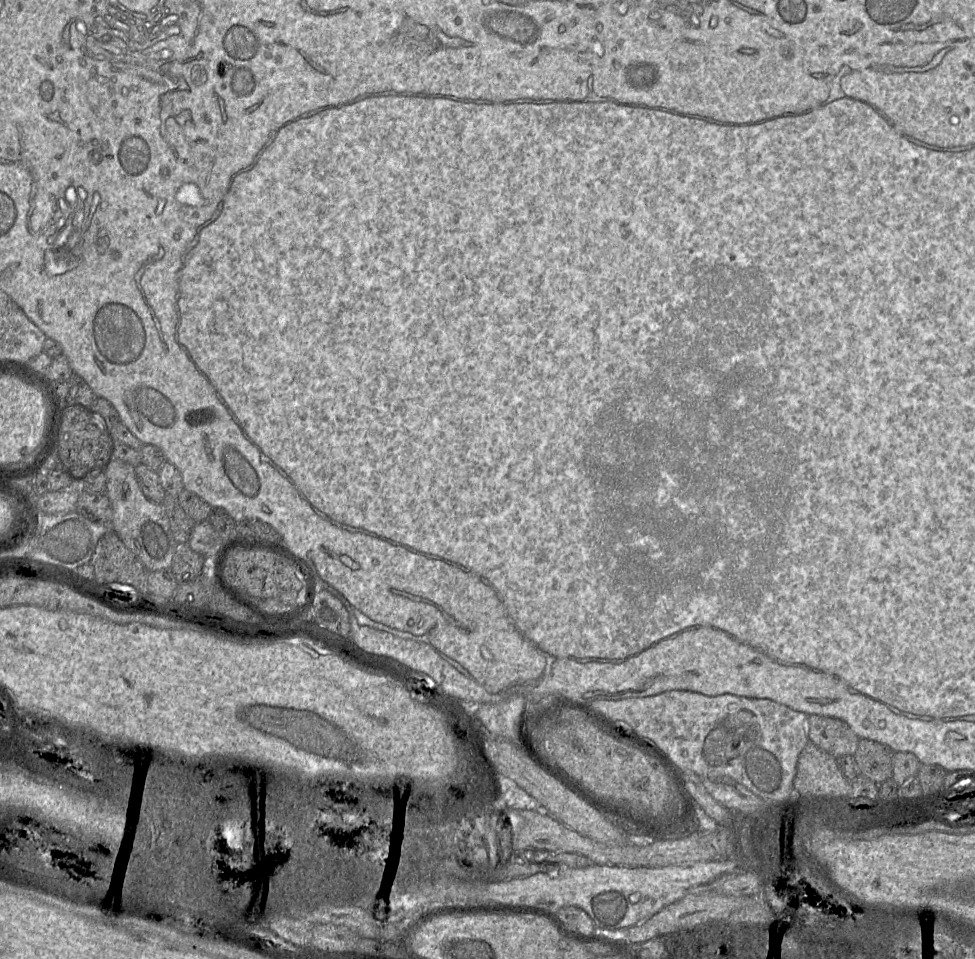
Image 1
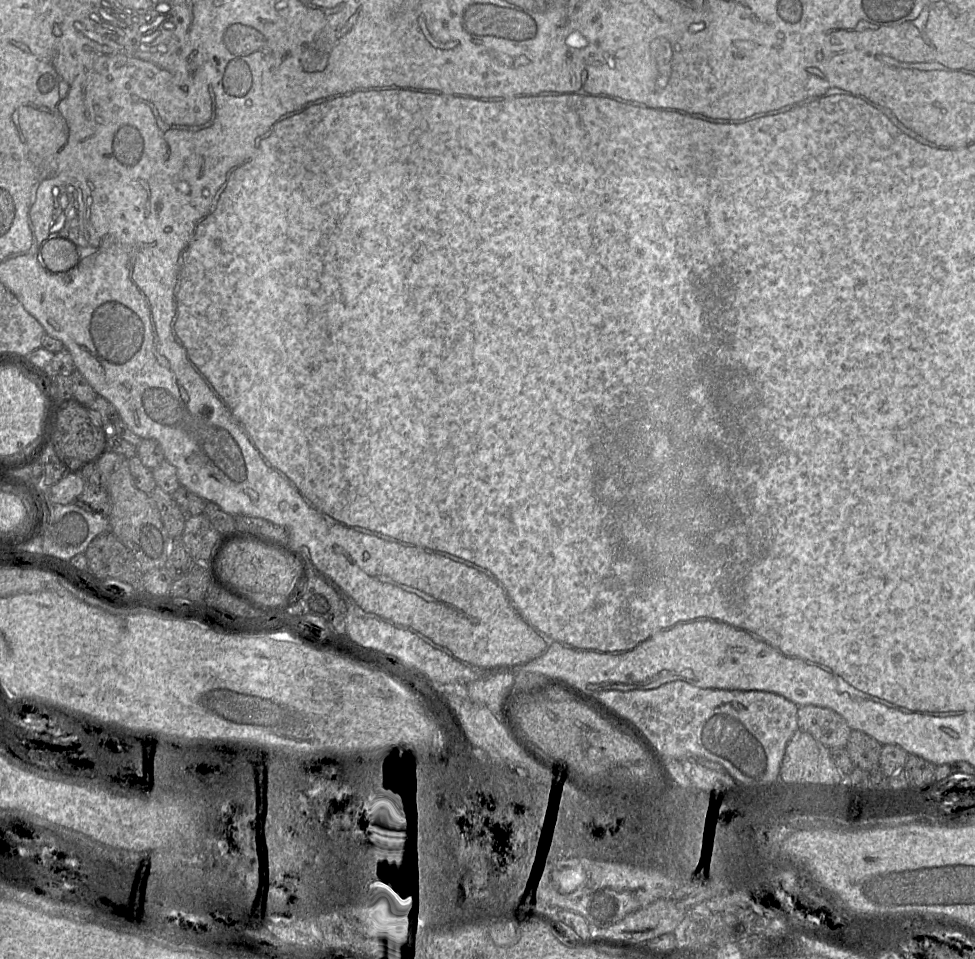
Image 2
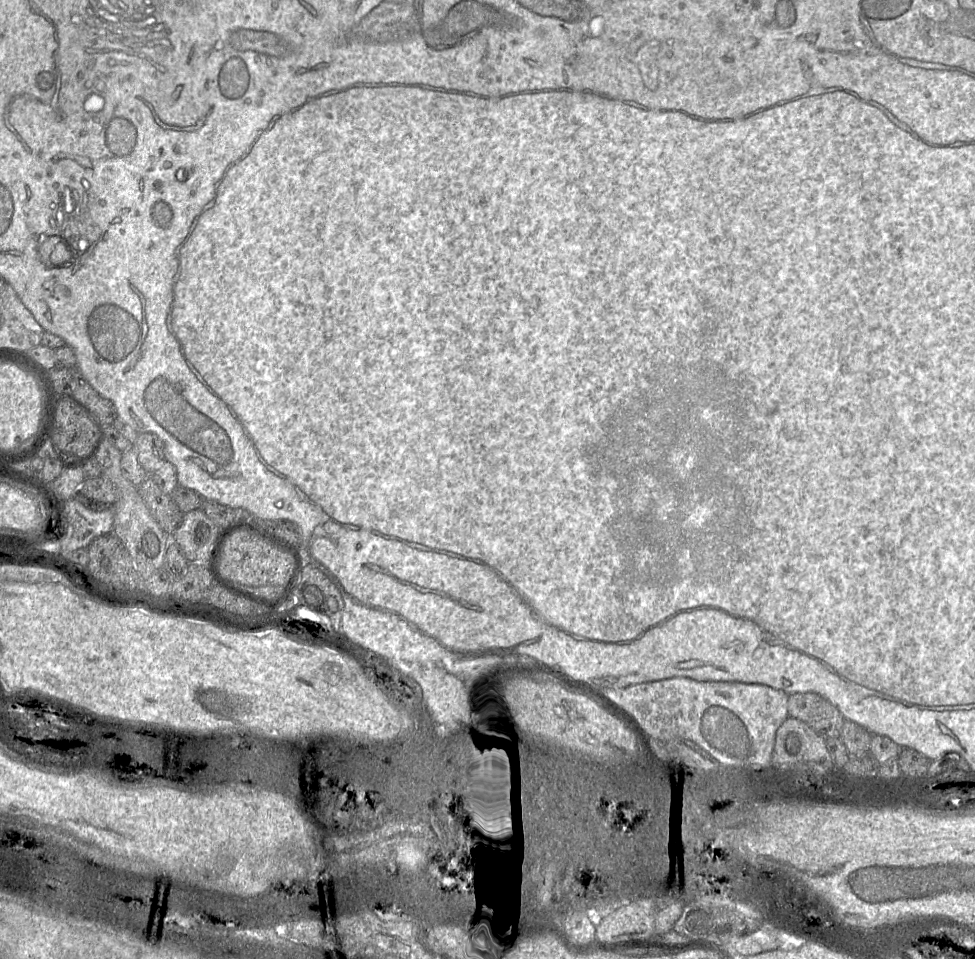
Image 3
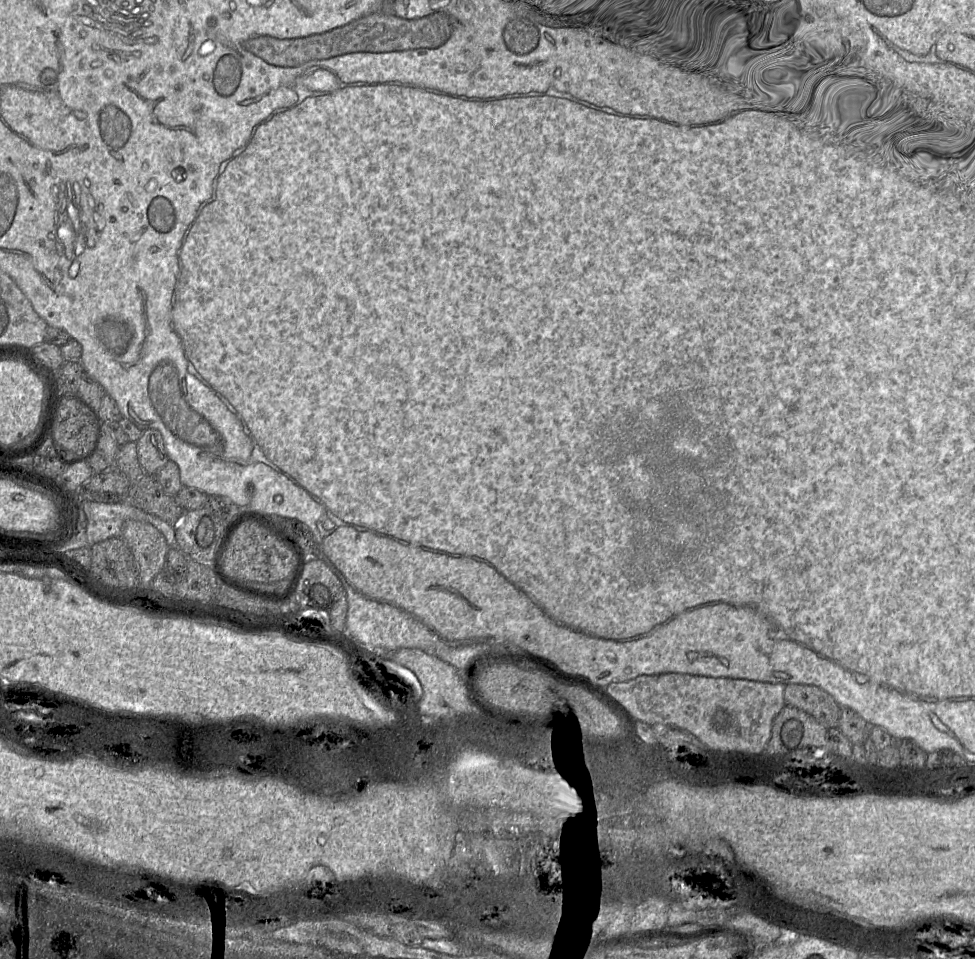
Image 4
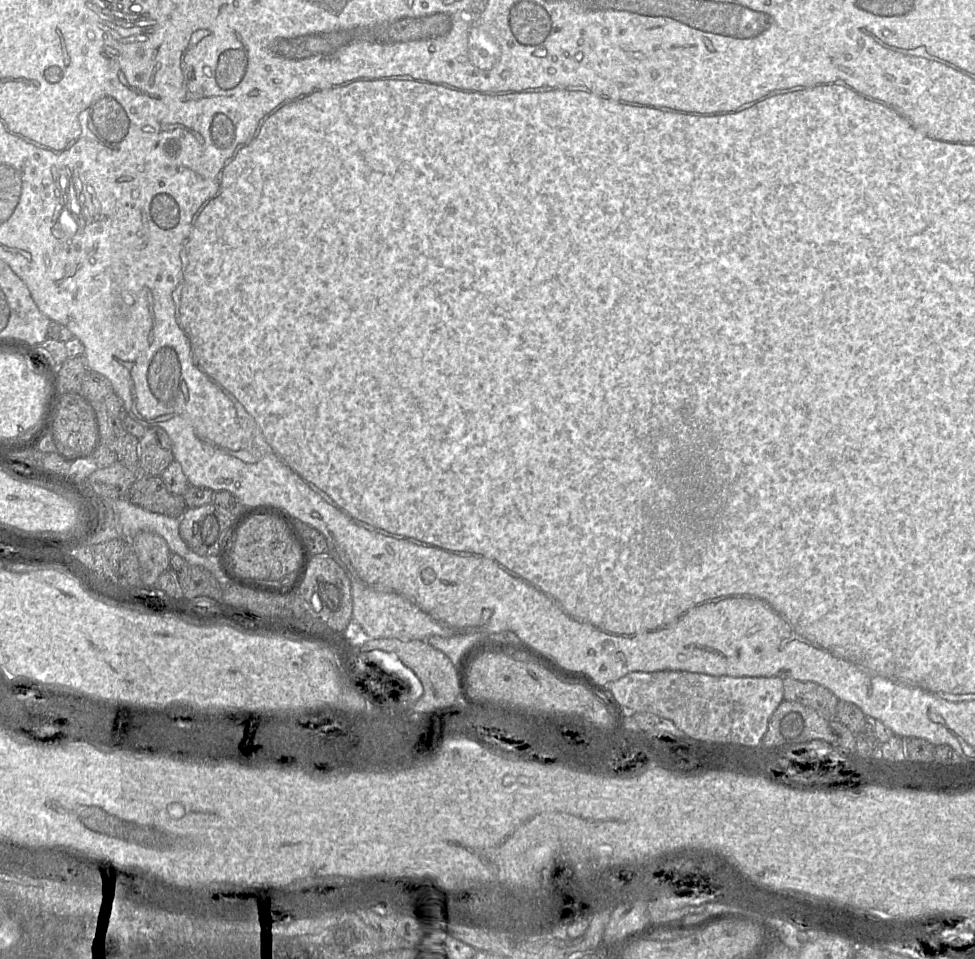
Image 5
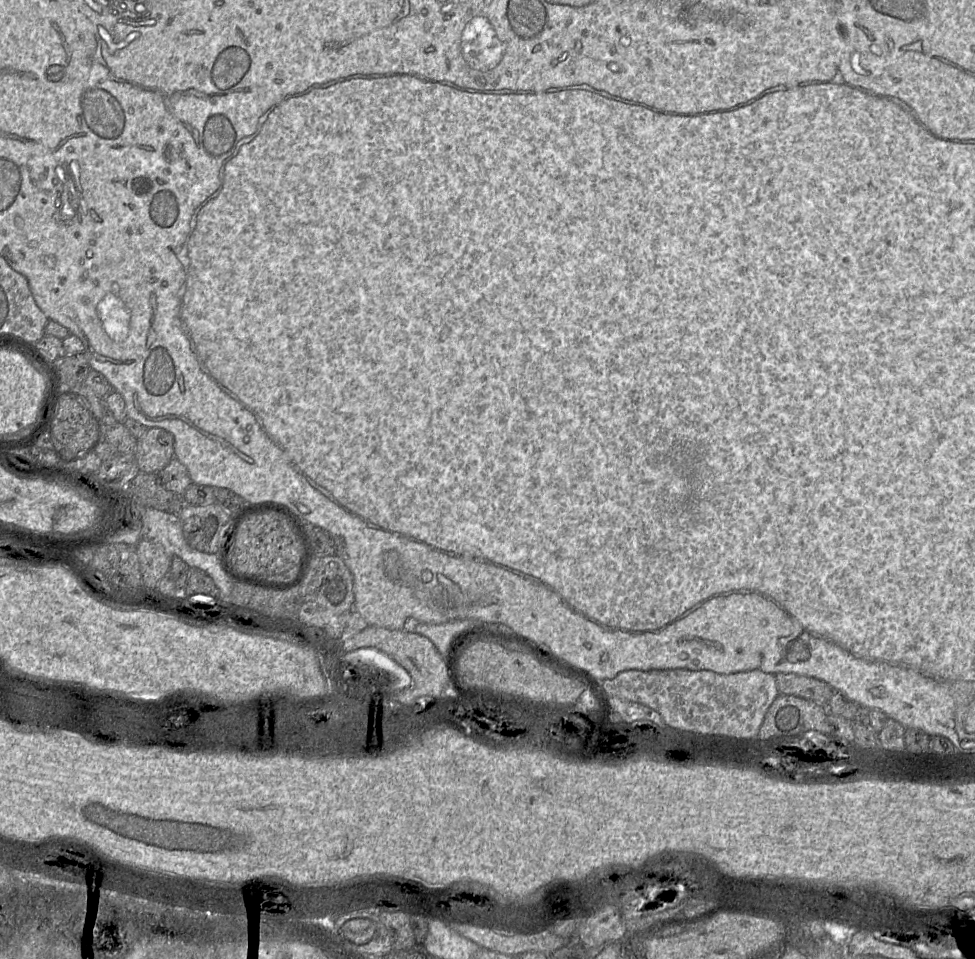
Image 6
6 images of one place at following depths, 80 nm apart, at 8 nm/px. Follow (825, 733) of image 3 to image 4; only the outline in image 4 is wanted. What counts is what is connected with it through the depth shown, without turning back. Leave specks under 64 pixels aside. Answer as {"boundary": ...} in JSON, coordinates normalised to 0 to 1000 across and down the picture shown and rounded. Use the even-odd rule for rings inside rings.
{"boundary":[[[807,713],[804,717],[806,735],[826,741],[847,758],[859,758],[863,736],[844,718],[827,713]]]}

